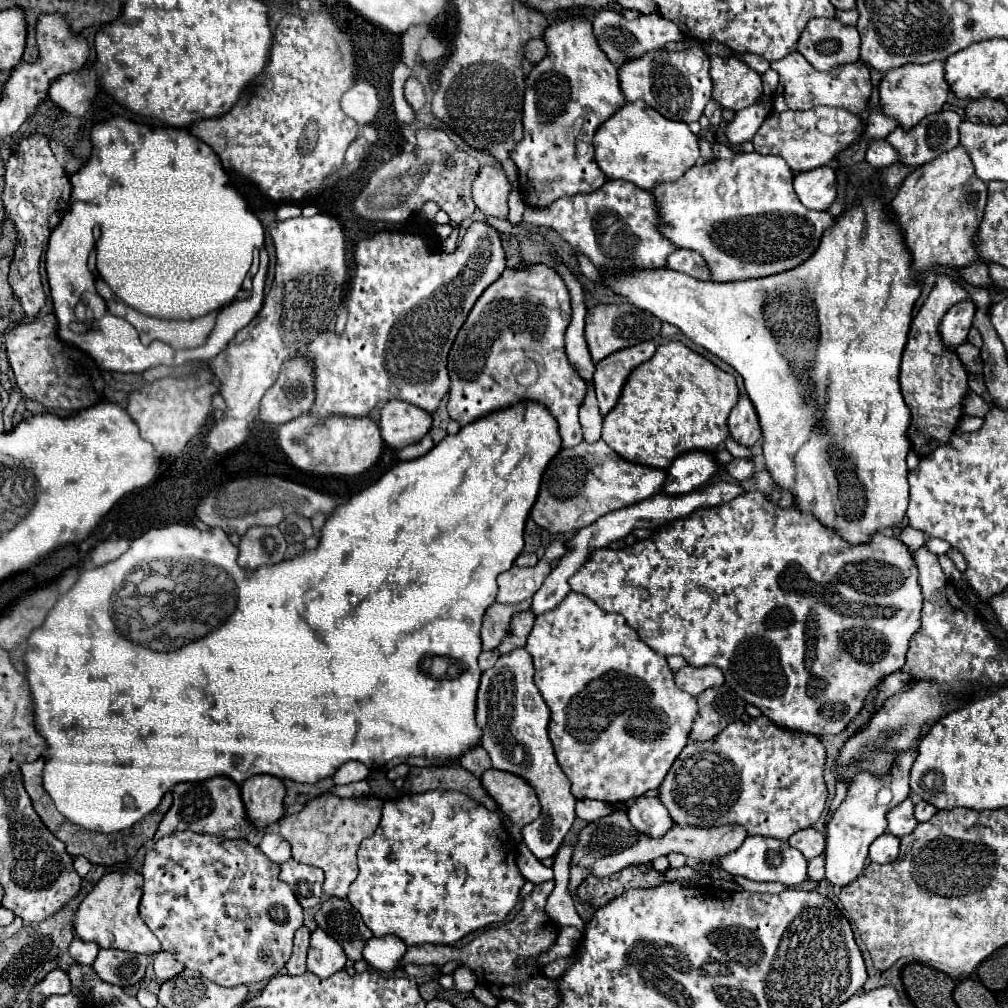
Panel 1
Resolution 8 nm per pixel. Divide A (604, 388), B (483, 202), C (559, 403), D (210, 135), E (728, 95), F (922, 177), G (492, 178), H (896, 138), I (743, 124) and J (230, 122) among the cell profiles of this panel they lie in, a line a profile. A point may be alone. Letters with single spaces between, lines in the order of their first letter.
A
B G
C
D J
E
F
H
I

